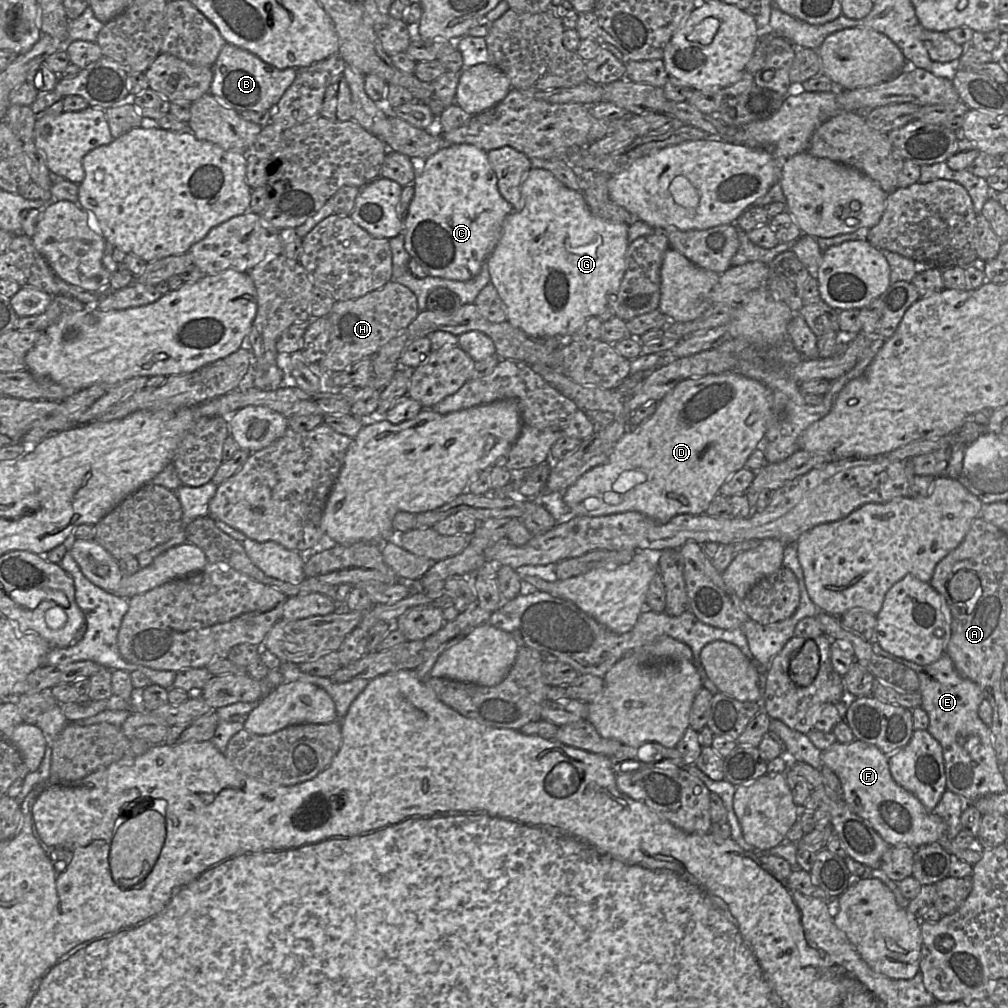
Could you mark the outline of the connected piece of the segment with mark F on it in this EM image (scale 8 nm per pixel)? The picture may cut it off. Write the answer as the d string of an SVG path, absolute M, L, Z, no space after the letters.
M854 739L850 743L836 741L822 751L821 761L840 779L843 799L851 810L863 818L890 846L921 845L936 842L950 855L970 865L977 863L982 851L960 849L947 836L947 825L941 817L929 812L910 792L900 786L892 777L889 769L889 756L875 745Z

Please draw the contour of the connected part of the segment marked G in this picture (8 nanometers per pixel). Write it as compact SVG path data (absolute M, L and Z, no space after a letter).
M532 166L528 175L521 184L521 197L523 208L520 211L513 211L504 220L502 233L493 252L487 258L490 283L492 283L505 306L507 321L514 327L523 331L527 336L536 339L549 338L553 336L571 336L591 316L600 314L608 304L611 294L618 291L621 280L626 270L626 251L629 246L628 229L629 225L621 222L611 222L595 216L584 195L580 191L567 188L548 170Z

